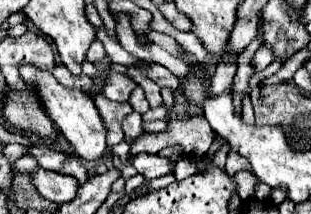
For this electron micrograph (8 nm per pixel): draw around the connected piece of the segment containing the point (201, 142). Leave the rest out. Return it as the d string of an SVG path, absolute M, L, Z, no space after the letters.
M203 116L193 118L177 118L167 124L165 132L159 134L143 134L139 140L133 142L131 156L139 152L153 152L157 154L165 146L181 146L185 150L185 156L189 158L203 158L207 150L213 144L213 130L209 128L209 122L203 120Z

